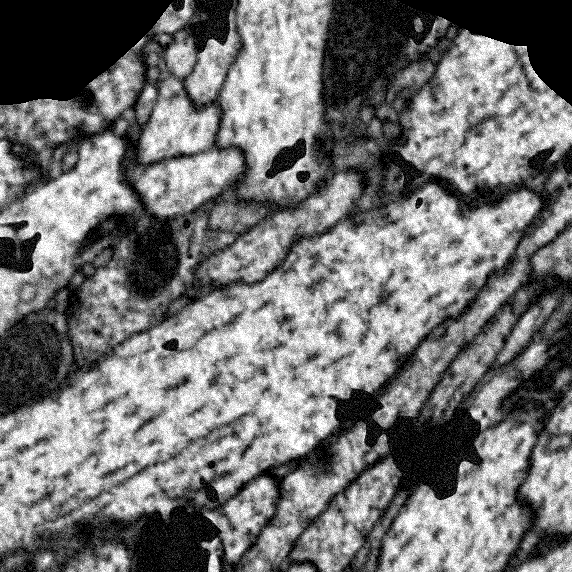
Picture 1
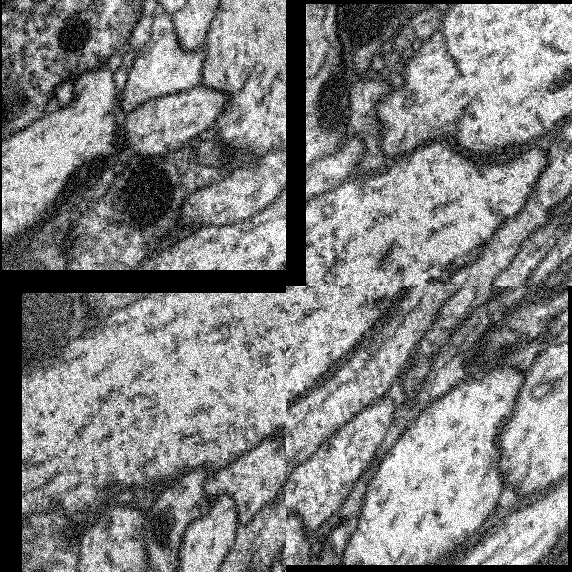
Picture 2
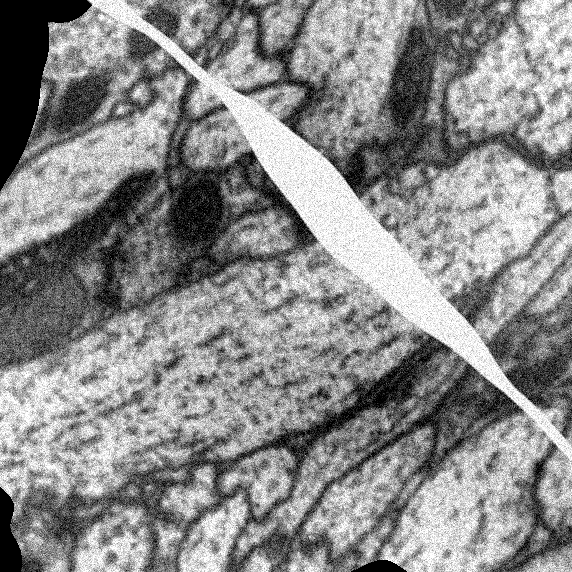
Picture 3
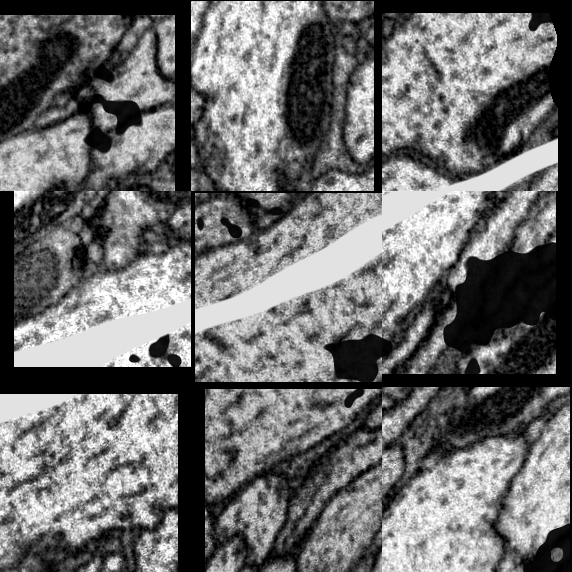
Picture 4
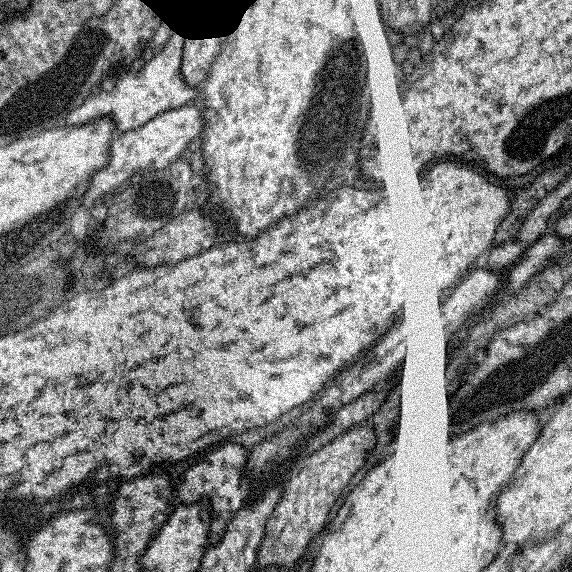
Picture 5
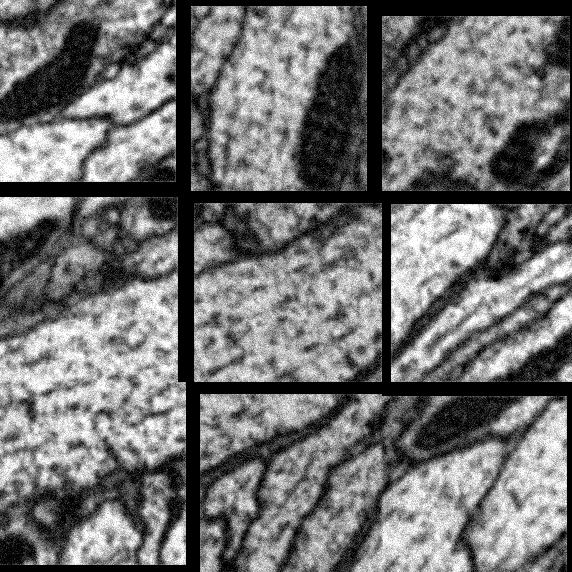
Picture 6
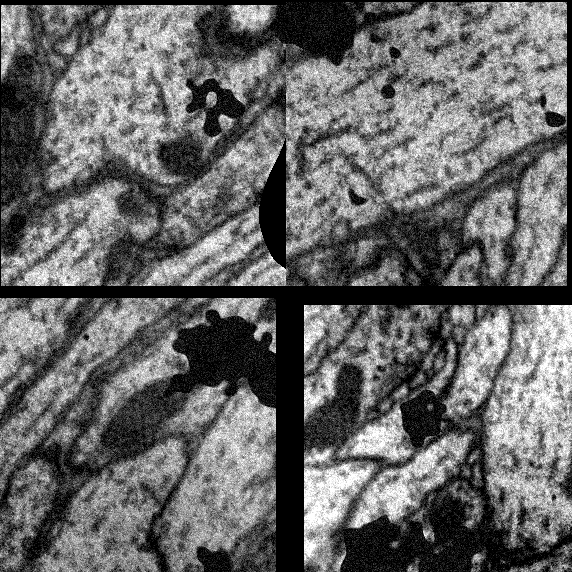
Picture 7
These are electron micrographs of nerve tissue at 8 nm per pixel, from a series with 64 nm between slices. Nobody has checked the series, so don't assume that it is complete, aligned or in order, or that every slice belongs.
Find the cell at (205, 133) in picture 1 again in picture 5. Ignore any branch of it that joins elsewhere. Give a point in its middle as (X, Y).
(158, 87)

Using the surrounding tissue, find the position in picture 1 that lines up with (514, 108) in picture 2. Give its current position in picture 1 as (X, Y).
(502, 155)

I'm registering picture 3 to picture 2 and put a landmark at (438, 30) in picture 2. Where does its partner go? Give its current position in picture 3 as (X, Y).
(515, 24)

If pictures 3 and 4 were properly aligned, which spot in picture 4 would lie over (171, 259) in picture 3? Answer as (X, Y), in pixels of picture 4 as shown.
(147, 224)

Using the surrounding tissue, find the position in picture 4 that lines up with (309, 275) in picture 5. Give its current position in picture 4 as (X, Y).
(328, 298)

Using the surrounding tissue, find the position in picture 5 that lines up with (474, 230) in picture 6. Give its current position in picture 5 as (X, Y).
(472, 216)

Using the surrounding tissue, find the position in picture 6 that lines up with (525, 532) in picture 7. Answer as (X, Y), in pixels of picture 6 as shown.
(260, 230)

